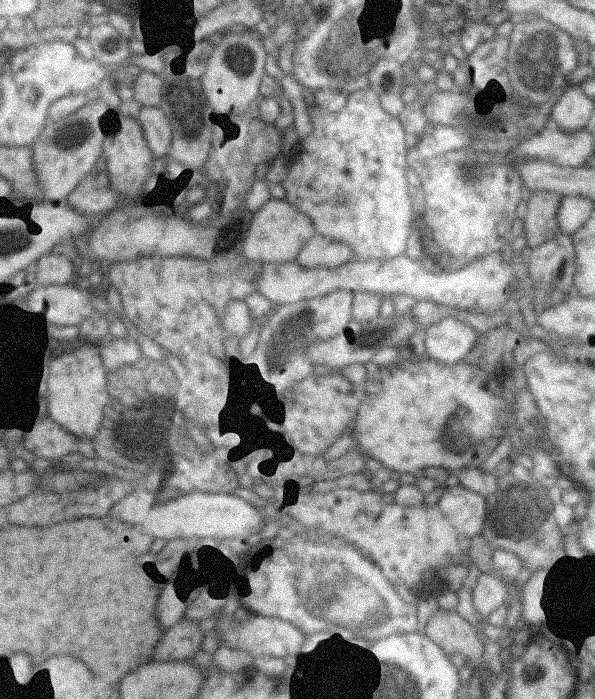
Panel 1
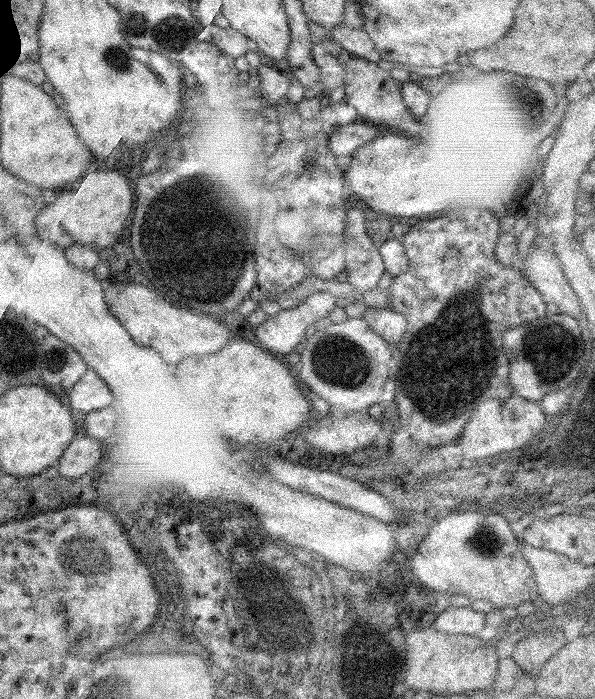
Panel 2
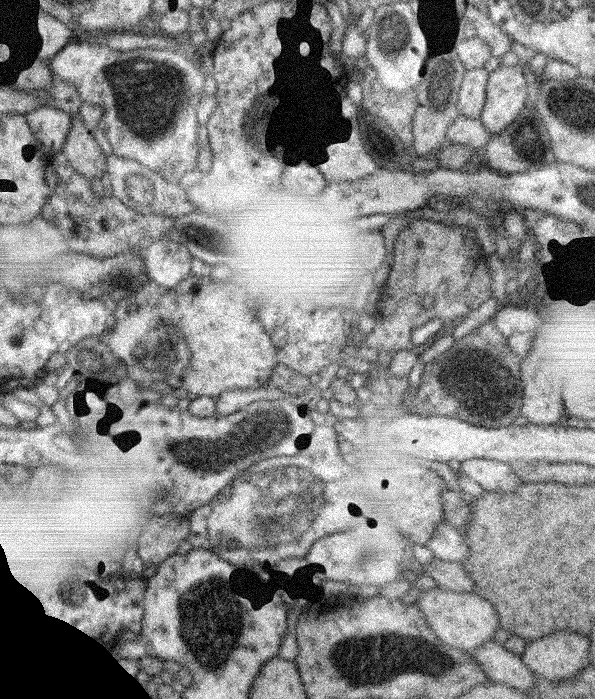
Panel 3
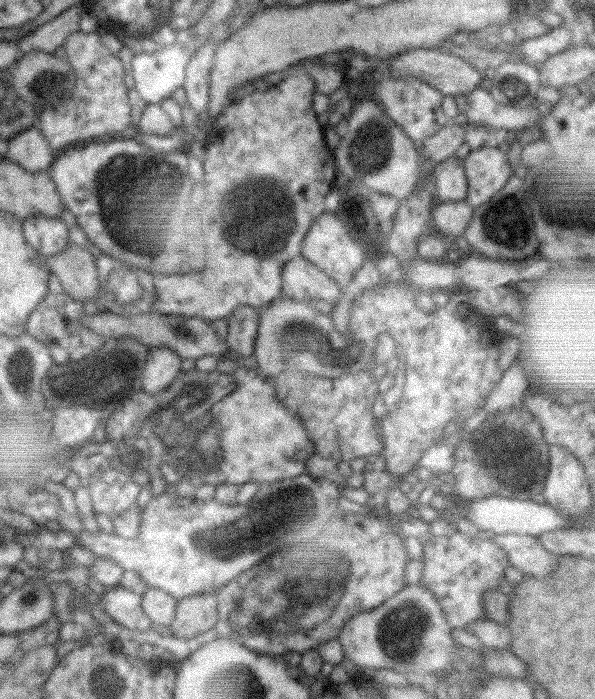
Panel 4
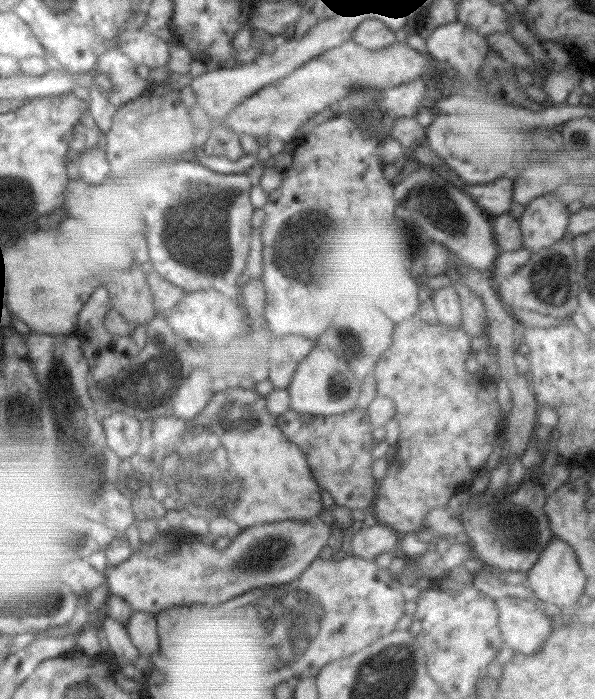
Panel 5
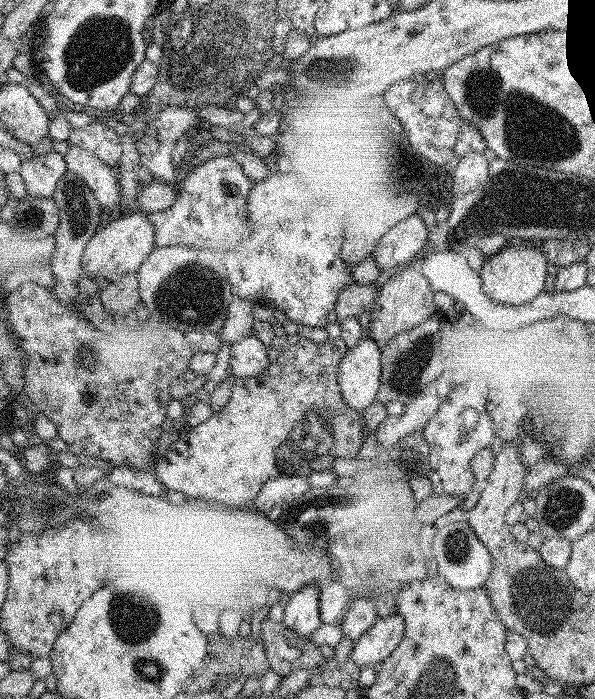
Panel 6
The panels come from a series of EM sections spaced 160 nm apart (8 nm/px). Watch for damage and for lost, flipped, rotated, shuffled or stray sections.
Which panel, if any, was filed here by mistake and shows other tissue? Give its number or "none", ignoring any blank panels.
2

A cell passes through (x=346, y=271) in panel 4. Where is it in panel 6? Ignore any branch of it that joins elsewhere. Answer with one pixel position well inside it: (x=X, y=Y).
(x=117, y=249)

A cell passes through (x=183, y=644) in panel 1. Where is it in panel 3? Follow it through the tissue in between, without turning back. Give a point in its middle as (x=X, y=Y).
(x=453, y=576)

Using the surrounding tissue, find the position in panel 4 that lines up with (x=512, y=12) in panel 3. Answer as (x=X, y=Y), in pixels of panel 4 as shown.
(x=487, y=96)

